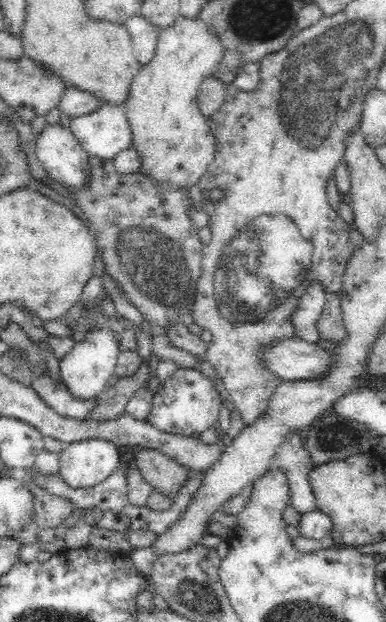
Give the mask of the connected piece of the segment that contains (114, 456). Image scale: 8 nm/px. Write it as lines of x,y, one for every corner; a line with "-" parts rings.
84,439
67,444
58,453
59,476
72,489
104,481
122,461
124,449
104,439

